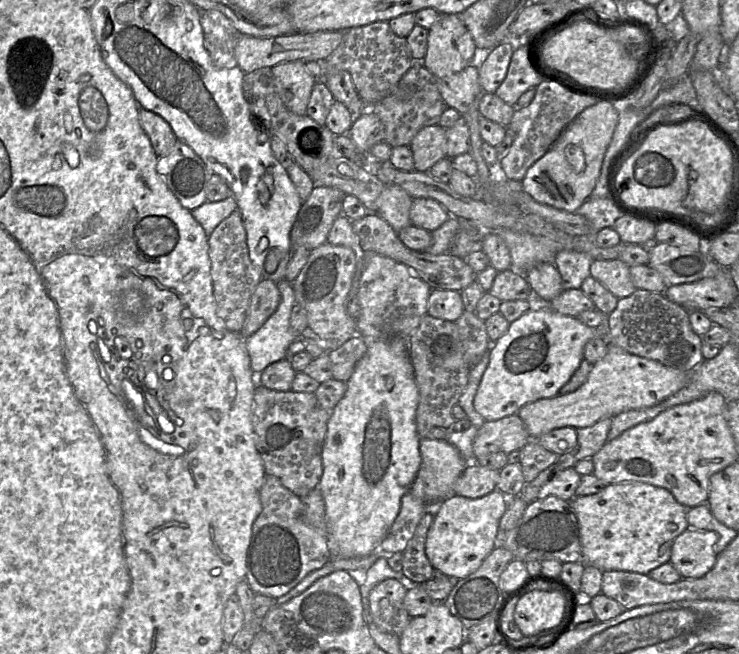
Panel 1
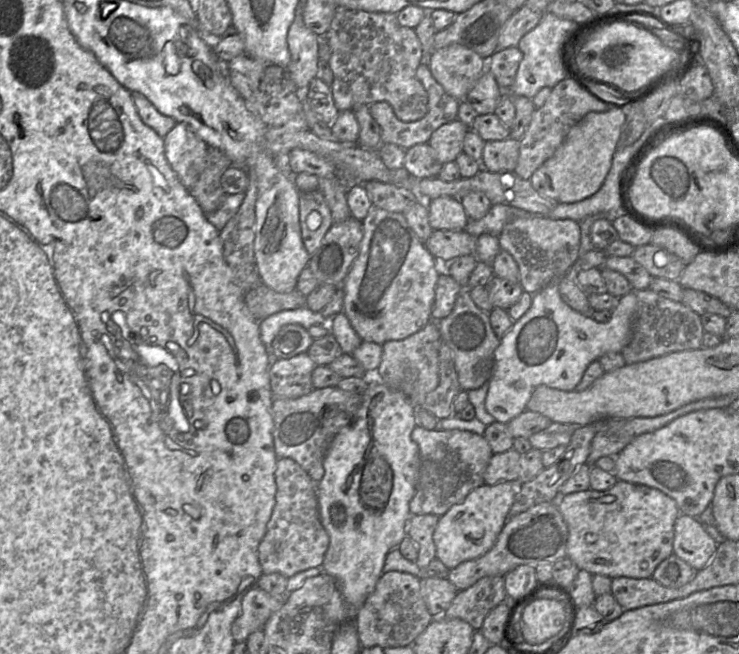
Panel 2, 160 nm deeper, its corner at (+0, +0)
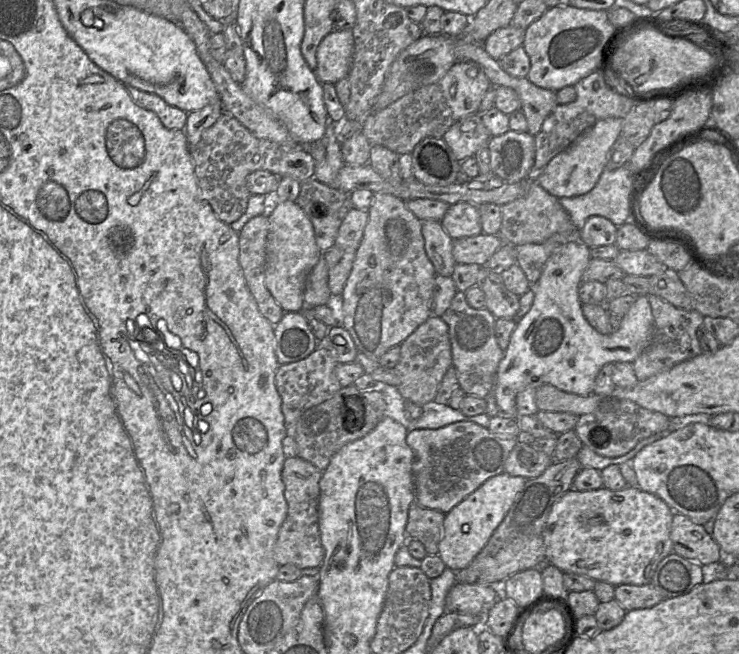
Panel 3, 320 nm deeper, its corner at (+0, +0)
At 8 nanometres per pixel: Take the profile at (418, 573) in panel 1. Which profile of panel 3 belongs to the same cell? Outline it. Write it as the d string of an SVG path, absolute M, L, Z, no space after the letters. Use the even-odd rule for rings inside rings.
M416 501L409 508L406 534L420 541L428 555L438 554L438 544L443 535L445 513L424 508Z

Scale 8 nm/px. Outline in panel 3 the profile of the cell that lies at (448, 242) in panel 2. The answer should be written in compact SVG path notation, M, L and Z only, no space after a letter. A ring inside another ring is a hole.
M481 233L454 240L452 253L456 264L483 266L503 244L504 241L499 235Z

